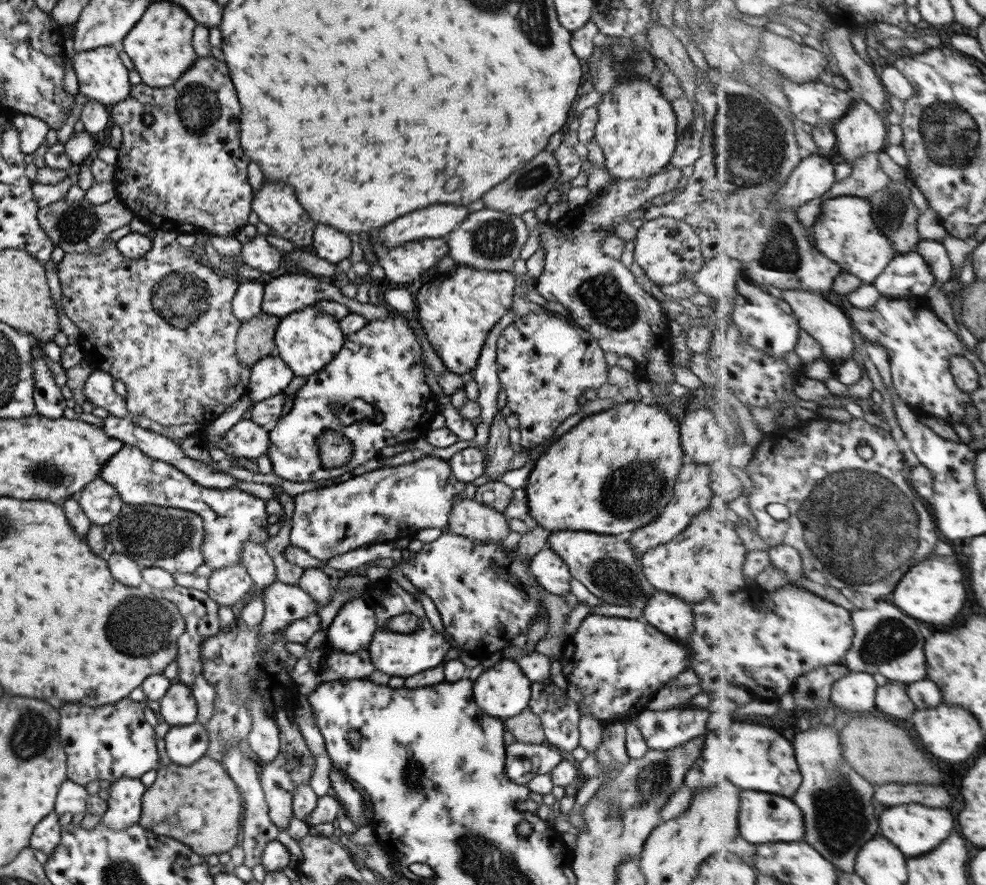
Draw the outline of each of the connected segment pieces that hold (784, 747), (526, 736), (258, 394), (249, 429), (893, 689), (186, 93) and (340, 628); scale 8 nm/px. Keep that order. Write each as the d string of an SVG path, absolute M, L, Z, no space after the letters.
M733 710L732 716L728 716L727 720L734 720L732 722L732 728L726 726L730 722L724 722L724 728L720 728L722 722L715 722L708 729L704 735L706 736L706 740L703 743L700 756L694 761L694 765L688 770L688 773L686 773L684 784L690 788L692 794L702 789L711 789L720 780L726 780L726 782L732 780L736 786L740 786L744 791L757 790L760 792L772 792L772 794L782 794L794 799L804 784L805 778L802 772L800 772L801 764L797 762L798 757L796 750L794 750L795 744L792 744L792 740L788 740L785 735L780 734L774 728L768 728L768 726L751 722L747 716L735 710Z
M526 707L517 717L502 720L506 728L517 742L524 744L545 744L545 735L541 720L529 707Z
M275 354L261 358L251 367L247 396L252 404L285 392L294 371Z
M241 418L214 447L232 453L235 462L242 463L267 454L270 446L269 428L254 424L250 419Z
M889 681L886 686L879 687L877 708L894 718L908 718L918 710L910 696L909 685L900 681Z
M212 55L206 57L198 57L194 66L183 74L171 87L152 88L147 84L140 83L131 85L128 98L115 105L111 105L109 114L112 120L122 128L123 139L120 147L118 147L117 164L115 165L115 173L113 183L116 185L117 198L131 210L134 216L141 218L144 222L149 222L153 233L157 231L170 231L179 234L205 234L208 236L231 235L235 230L242 228L248 224L251 209L251 200L253 199L252 185L248 180L247 166L250 158L244 156L244 152L240 150L240 130L238 130L238 122L240 122L240 104L238 104L238 96L230 78L230 72L226 68L224 62L216 60Z
M362 598L342 605L327 629L327 645L347 653L369 648L377 629L375 612Z

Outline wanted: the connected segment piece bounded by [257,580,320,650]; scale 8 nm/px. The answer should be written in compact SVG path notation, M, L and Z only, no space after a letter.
M273 582L262 594L265 611L257 632L258 647L271 648L295 620L319 612L317 602L299 585Z

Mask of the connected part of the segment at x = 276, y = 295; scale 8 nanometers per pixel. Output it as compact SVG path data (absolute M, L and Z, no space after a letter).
M289 272L286 275L274 277L265 285L261 310L267 312L270 316L276 316L282 319L288 317L289 314L292 314L297 310L302 310L307 306L314 305L322 300L333 301L347 306L350 313L364 316L366 320L372 322L374 322L374 320L384 320L384 318L390 316L390 313L393 313L391 308L384 307L384 309L382 309L377 305L369 303L360 304L360 302L356 302L355 299L346 298L346 296L341 294L340 288L336 288L336 286L333 286L332 284L326 284L326 282L321 282L321 279L317 276L311 276L305 273L291 275Z

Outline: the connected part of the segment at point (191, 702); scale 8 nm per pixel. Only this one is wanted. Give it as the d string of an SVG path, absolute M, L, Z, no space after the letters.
M174 681L160 700L160 717L170 726L197 722L197 702L190 687Z

